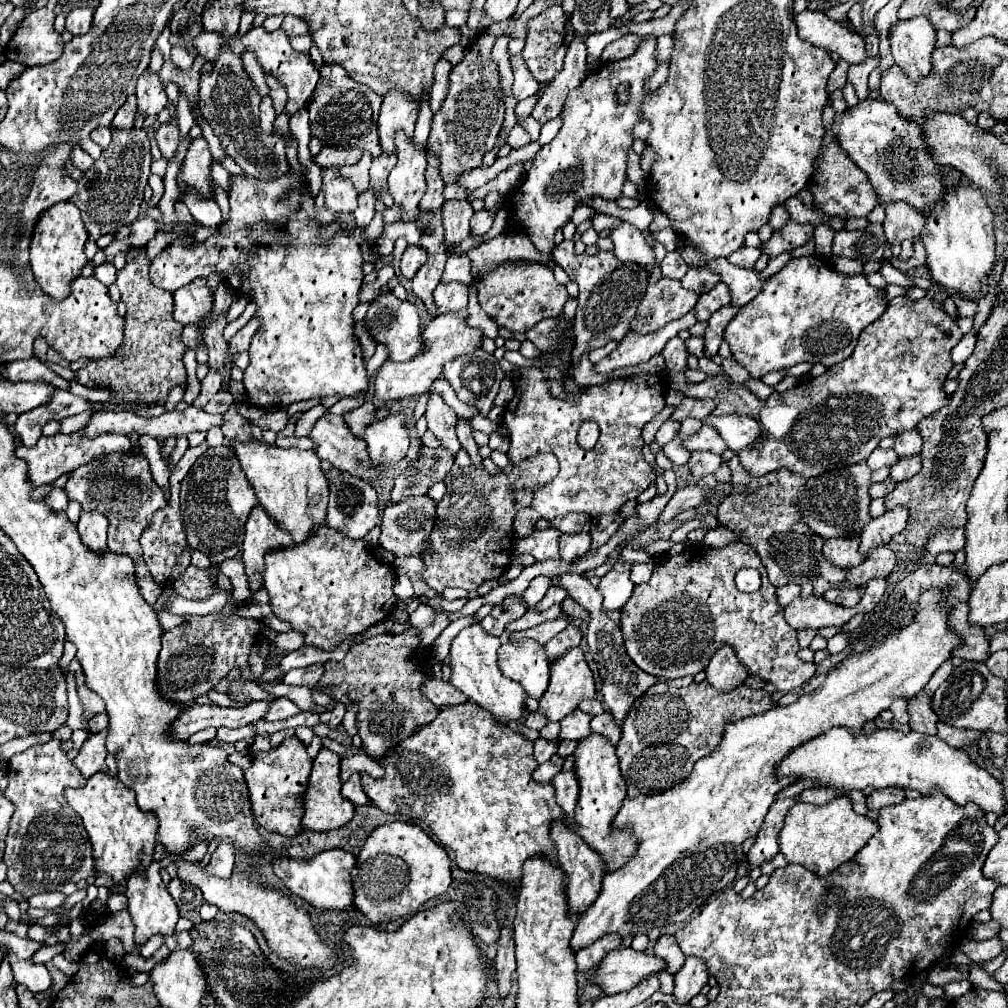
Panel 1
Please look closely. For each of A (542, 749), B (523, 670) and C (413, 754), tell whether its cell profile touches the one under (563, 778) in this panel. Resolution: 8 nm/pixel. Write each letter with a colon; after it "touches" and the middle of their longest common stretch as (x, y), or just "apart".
A: apart
B: apart
C: touches (556, 801)

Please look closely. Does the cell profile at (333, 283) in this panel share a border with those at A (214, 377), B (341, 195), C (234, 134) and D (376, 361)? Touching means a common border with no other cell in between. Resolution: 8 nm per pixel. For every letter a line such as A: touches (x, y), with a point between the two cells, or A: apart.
A: apart
B: touches (316, 213)
C: touches (266, 181)
D: touches (367, 371)

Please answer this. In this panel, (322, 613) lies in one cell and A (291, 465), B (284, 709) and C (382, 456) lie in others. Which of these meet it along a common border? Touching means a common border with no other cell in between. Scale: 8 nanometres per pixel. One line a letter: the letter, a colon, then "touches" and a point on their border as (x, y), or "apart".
A: touches (311, 534)
B: apart
C: apart

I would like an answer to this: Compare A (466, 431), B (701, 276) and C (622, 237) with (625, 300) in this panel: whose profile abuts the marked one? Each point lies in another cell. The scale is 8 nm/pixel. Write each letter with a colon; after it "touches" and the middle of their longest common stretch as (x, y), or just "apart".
A: apart
B: apart
C: touches (630, 262)

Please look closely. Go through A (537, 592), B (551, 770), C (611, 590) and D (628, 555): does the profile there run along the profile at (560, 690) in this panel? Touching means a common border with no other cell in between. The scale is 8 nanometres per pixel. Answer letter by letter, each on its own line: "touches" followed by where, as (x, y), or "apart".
A: apart
B: apart
C: apart
D: apart

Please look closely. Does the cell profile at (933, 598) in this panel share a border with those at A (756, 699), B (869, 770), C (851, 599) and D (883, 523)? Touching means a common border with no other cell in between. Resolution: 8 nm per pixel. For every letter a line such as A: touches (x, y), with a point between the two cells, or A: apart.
A: touches (703, 756)
B: touches (806, 742)
C: apart
D: apart

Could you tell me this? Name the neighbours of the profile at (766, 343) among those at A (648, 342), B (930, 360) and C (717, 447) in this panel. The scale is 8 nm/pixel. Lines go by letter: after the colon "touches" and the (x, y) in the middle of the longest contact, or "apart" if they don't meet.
A: apart
B: touches (858, 336)
C: apart

